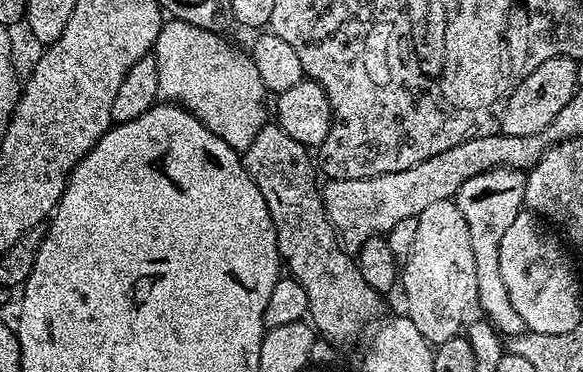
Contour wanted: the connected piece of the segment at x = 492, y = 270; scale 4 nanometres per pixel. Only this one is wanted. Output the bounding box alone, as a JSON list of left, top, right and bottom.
[454,168,527,338]

